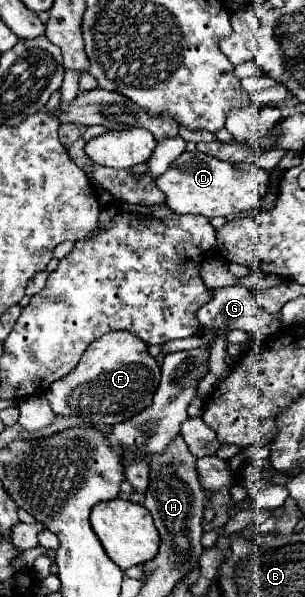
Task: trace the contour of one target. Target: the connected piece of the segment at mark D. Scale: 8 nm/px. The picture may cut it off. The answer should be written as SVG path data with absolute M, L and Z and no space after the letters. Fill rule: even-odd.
M198 150L182 152L164 174L156 178L156 186L166 194L166 206L176 214L200 214L206 218L230 216L252 210L268 190L268 172L248 162L222 162Z

